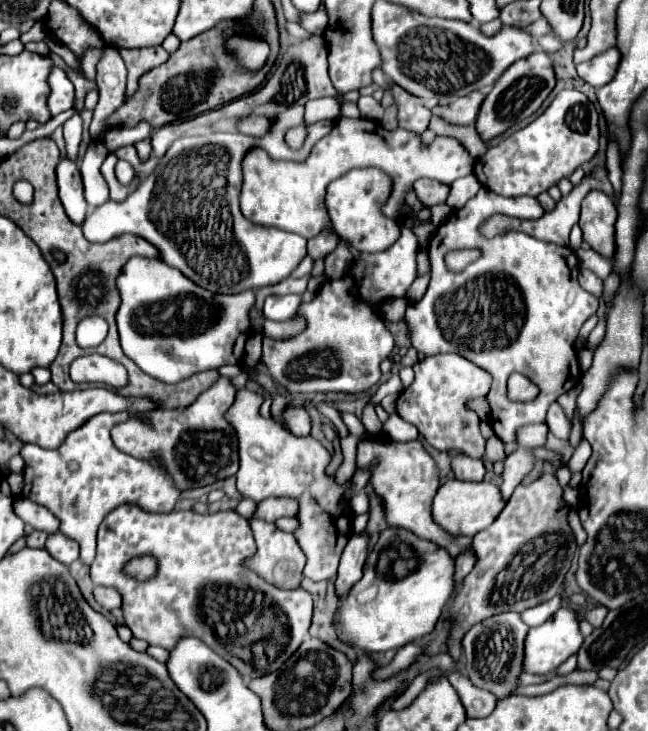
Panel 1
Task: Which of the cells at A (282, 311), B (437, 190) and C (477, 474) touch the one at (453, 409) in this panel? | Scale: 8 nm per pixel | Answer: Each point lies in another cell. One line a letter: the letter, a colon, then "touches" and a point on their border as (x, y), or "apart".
A: apart
B: apart
C: touches (471, 456)

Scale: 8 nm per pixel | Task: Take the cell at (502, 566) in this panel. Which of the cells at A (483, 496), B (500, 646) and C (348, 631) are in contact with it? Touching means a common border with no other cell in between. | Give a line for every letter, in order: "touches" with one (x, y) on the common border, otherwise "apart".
A: touches (491, 523)
B: touches (481, 621)
C: touches (449, 601)

